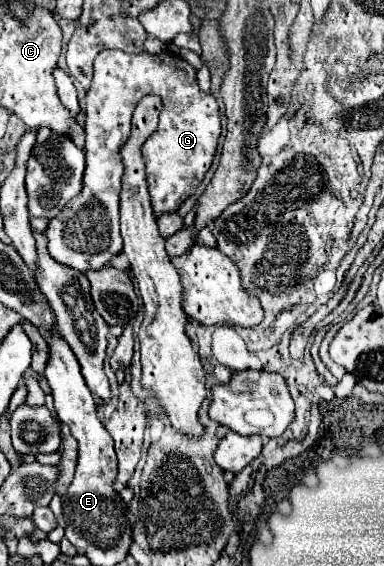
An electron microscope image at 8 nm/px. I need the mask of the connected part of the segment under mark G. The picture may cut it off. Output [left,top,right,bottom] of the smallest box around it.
[44,49,220,273]

